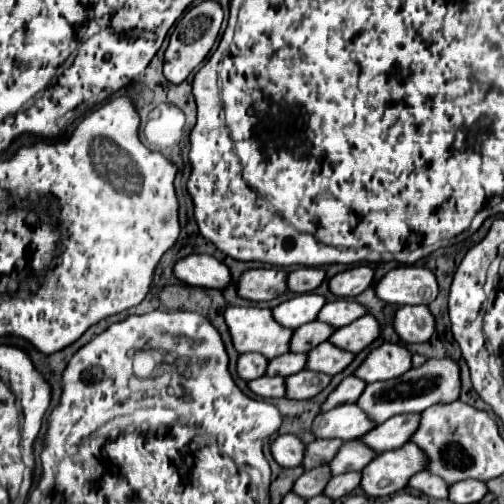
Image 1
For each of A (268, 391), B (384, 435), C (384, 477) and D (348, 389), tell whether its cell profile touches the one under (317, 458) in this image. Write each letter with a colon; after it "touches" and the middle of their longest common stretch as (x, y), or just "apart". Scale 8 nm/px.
A: apart
B: apart
C: apart
D: apart

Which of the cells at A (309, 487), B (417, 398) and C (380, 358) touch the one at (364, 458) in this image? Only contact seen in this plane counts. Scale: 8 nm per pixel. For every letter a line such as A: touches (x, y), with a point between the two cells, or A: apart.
A: touches (330, 469)
B: apart
C: apart

